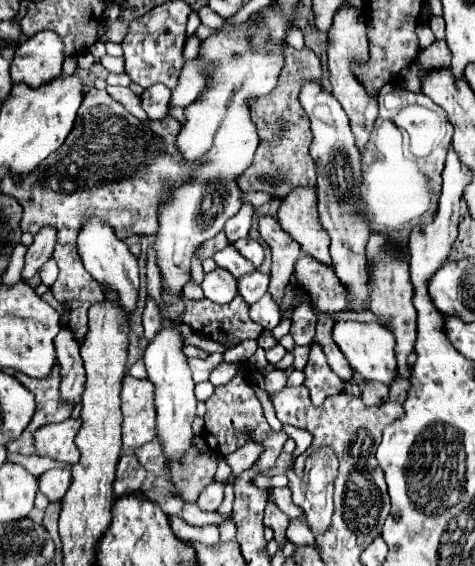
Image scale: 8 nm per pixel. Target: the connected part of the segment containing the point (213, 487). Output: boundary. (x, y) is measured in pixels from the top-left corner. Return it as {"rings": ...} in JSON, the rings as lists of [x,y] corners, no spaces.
{"rings":[[[210,483],[208,487],[202,489],[196,505],[202,509],[202,511],[216,511],[222,503],[222,497],[224,497],[224,487],[220,483]]]}

